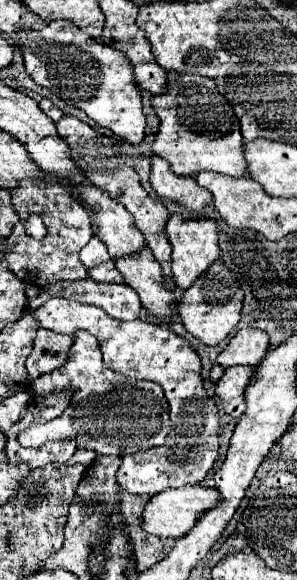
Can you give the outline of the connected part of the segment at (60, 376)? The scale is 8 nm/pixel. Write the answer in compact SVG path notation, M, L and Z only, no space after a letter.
M76 331L72 339L74 343L64 367L42 375L32 383L32 393L38 397L52 391L72 391L70 405L60 417L48 423L32 423L20 433L18 443L22 447L42 447L48 441L74 439L78 449L90 449L100 455L110 455L114 447L142 449L162 445L170 431L168 403L162 387L152 381L136 381L104 367L98 339L88 331Z

